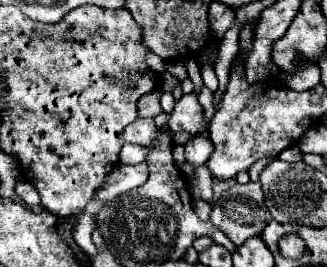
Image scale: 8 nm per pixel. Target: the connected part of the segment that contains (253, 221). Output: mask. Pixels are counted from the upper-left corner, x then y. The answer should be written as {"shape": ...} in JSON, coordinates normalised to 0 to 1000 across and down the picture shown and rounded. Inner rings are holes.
{"shape":[[[795,685],[709,693],[654,760],[642,828],[716,910],[740,918],[752,895],[795,880],[826,828],[826,790],[807,768]]]}

